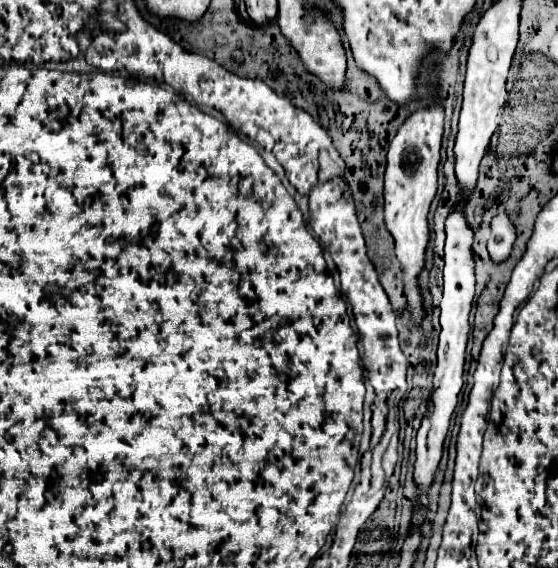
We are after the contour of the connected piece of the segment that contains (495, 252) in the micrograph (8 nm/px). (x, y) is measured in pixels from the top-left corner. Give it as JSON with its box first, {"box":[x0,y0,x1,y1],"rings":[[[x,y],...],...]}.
{"box":[487,211,517,265],"rings":[[[507,211],[497,213],[491,219],[491,237],[487,241],[487,251],[495,265],[507,261],[515,239],[517,239],[517,229],[513,225],[511,213],[507,213]]]}

